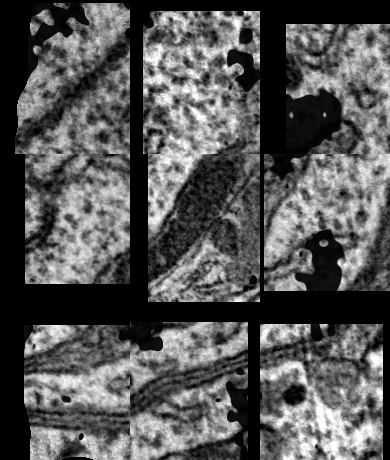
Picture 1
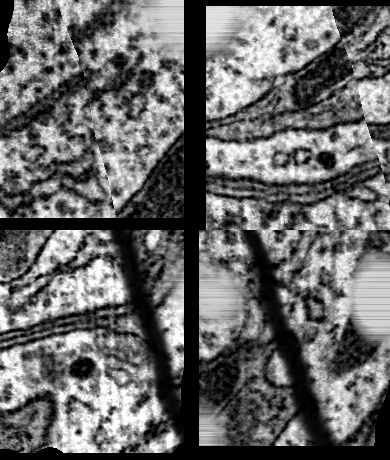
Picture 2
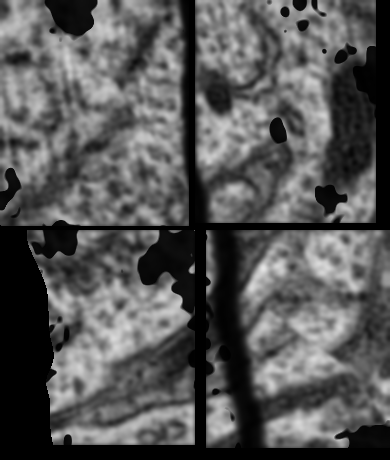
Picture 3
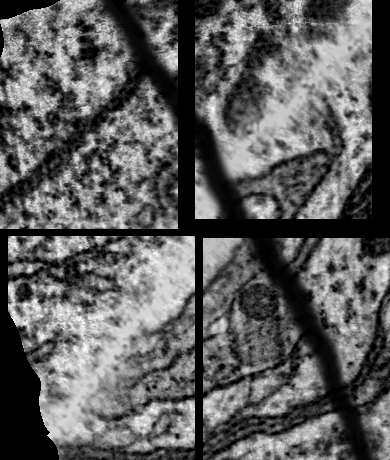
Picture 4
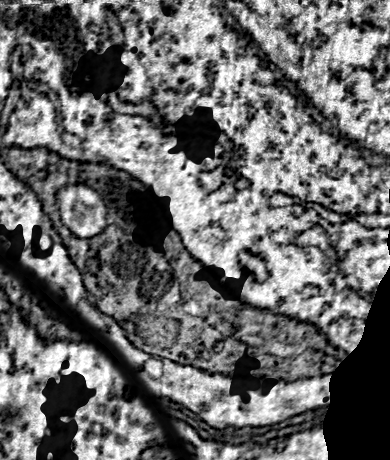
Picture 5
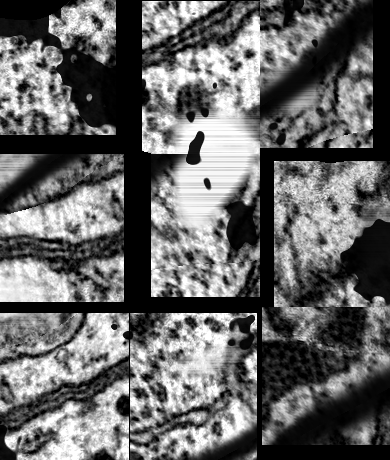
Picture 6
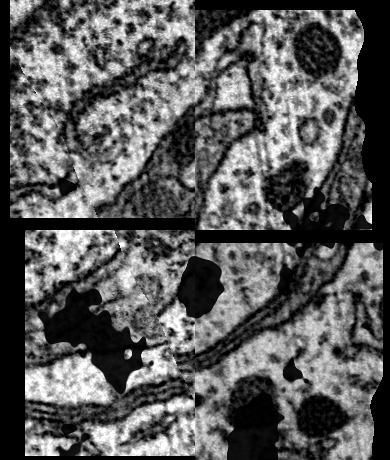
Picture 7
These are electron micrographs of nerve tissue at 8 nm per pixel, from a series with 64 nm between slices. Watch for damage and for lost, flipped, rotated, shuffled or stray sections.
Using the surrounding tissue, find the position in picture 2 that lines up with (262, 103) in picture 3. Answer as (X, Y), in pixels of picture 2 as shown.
(285, 284)

